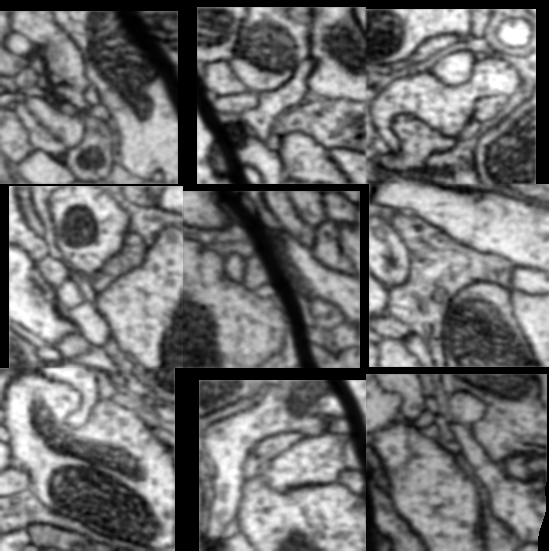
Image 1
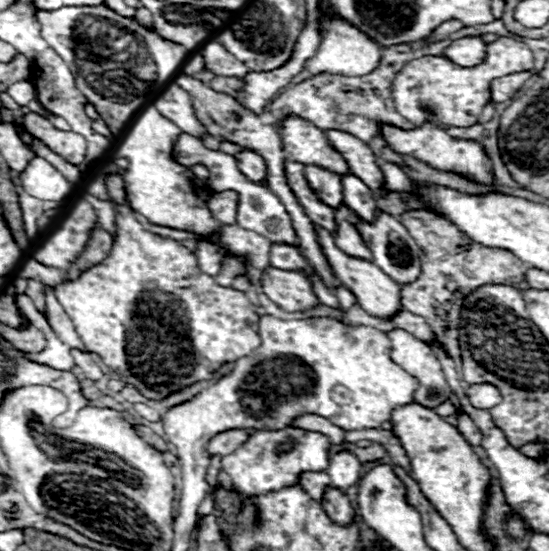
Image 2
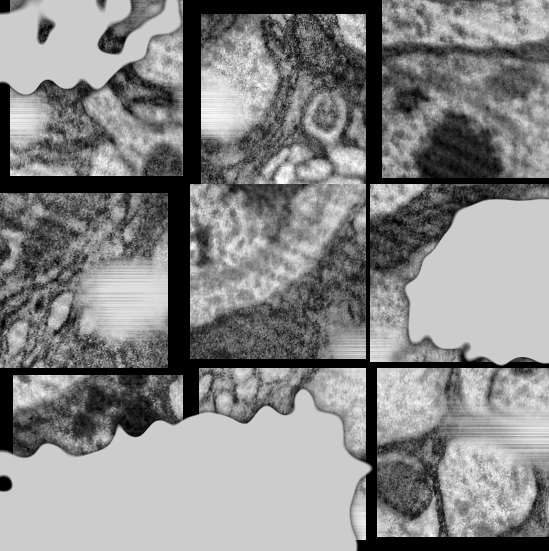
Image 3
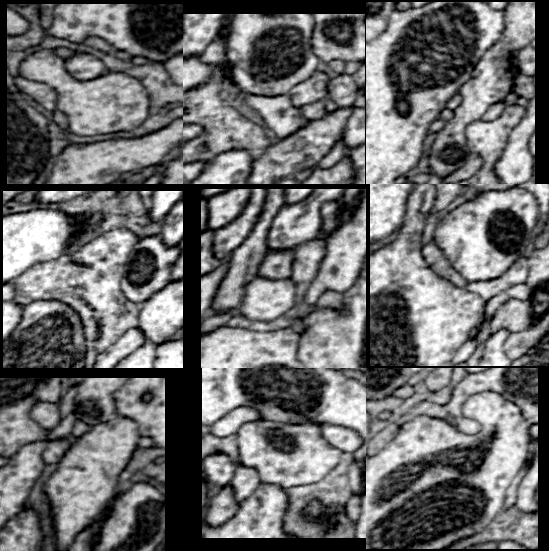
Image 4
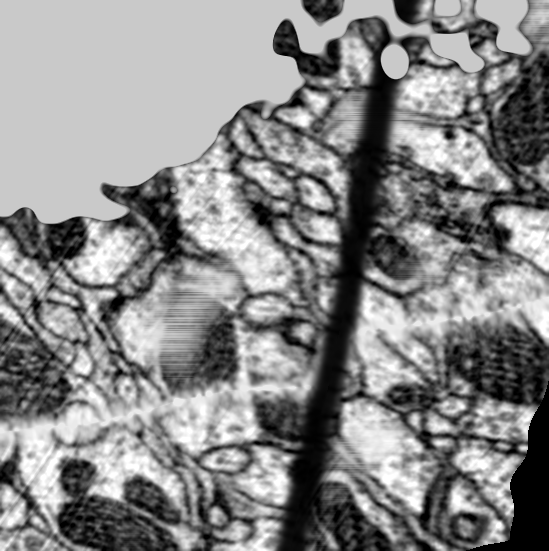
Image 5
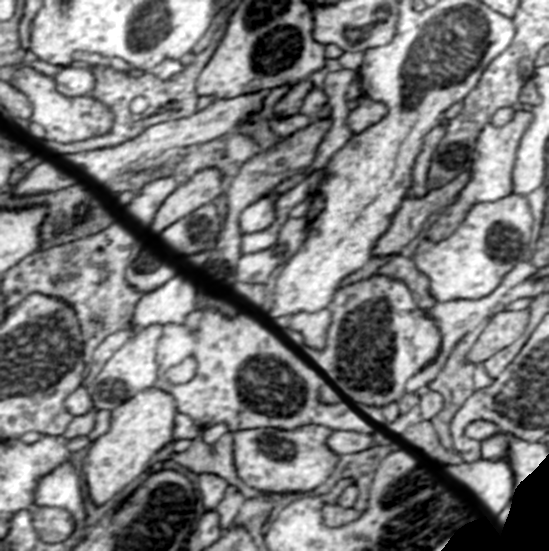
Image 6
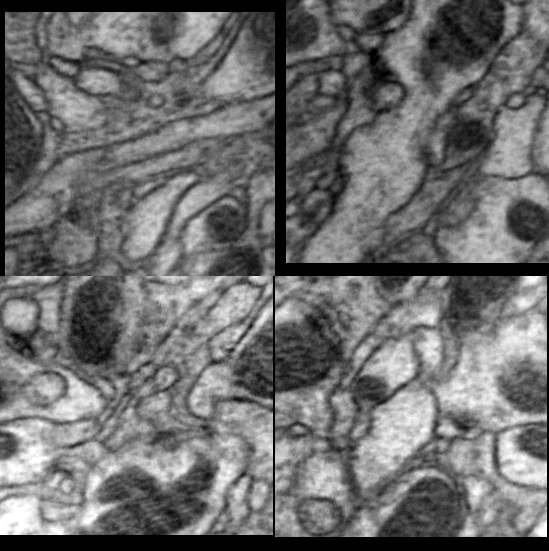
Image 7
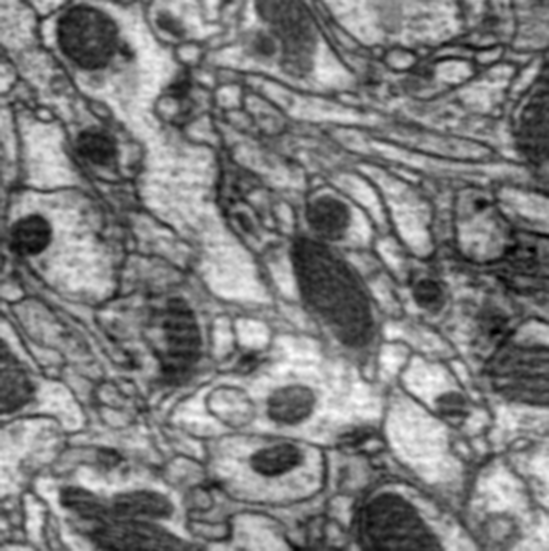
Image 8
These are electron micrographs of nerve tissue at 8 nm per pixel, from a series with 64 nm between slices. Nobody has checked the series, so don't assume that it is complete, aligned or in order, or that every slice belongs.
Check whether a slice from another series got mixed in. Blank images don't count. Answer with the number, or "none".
3

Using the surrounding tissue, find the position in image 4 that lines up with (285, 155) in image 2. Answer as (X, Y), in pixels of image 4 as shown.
(251, 179)

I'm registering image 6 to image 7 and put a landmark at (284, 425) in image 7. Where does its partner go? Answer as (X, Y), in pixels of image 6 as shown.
(19, 432)

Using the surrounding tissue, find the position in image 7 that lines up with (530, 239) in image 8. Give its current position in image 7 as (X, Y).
(23, 250)

